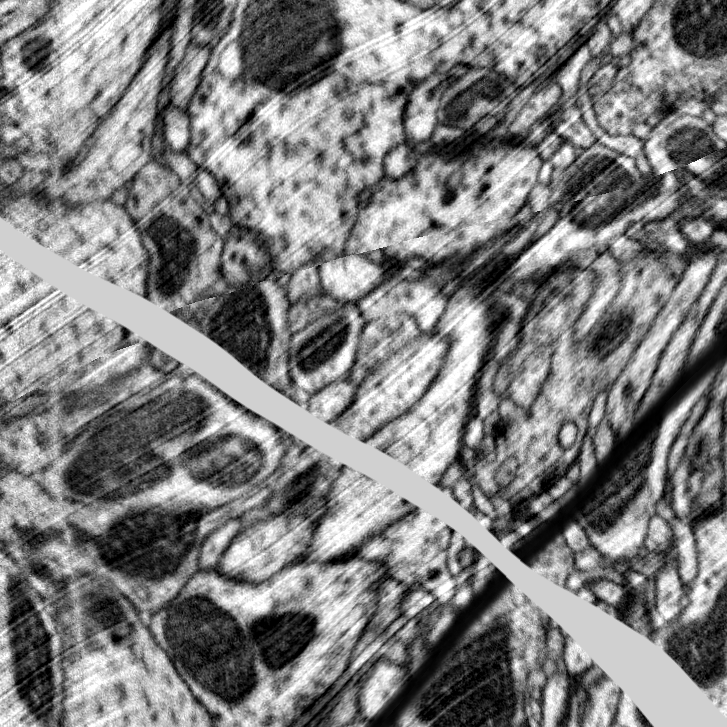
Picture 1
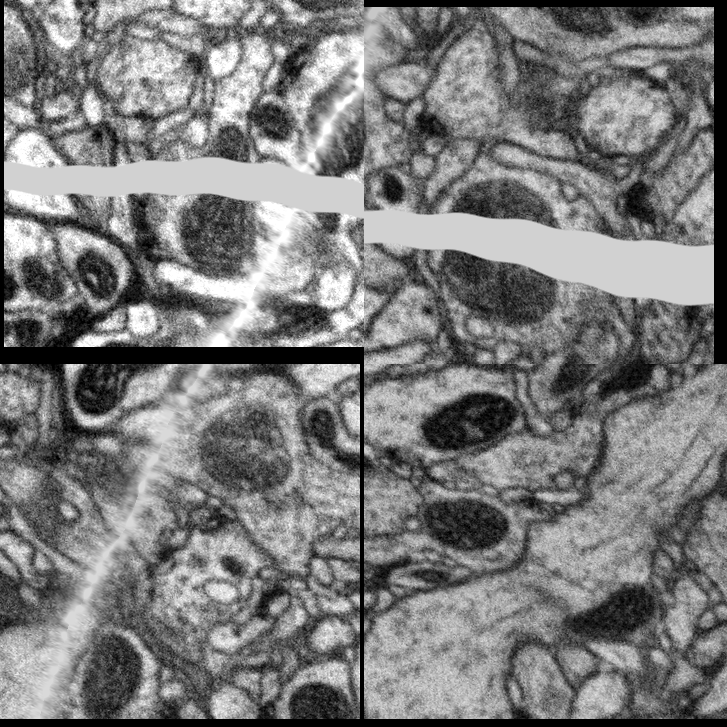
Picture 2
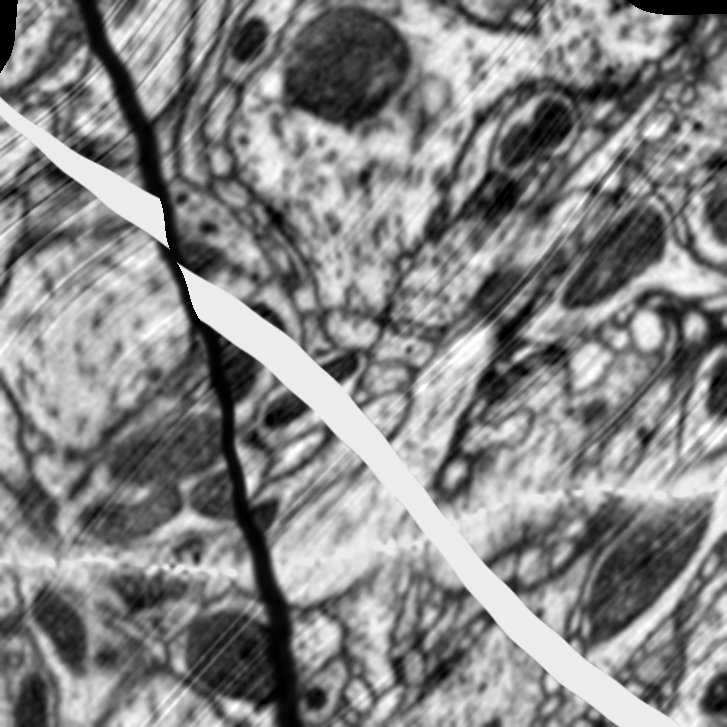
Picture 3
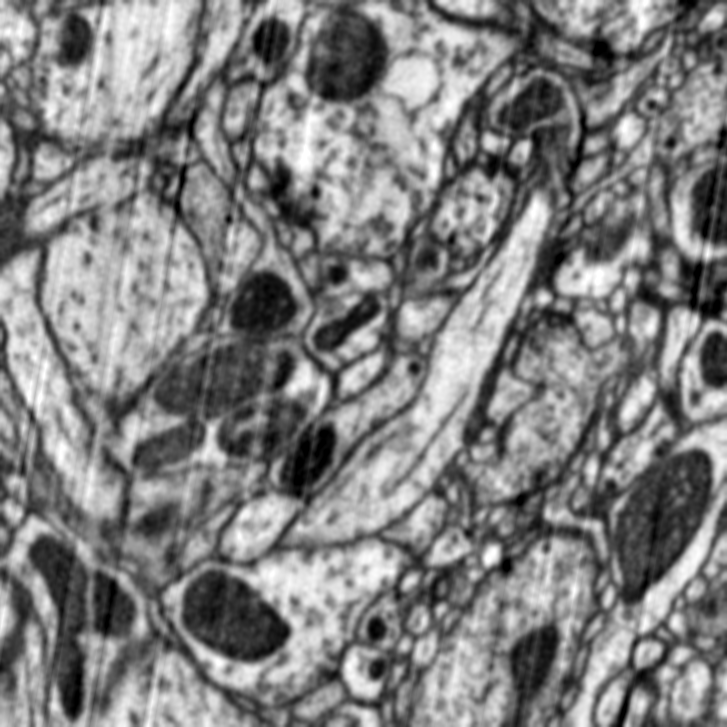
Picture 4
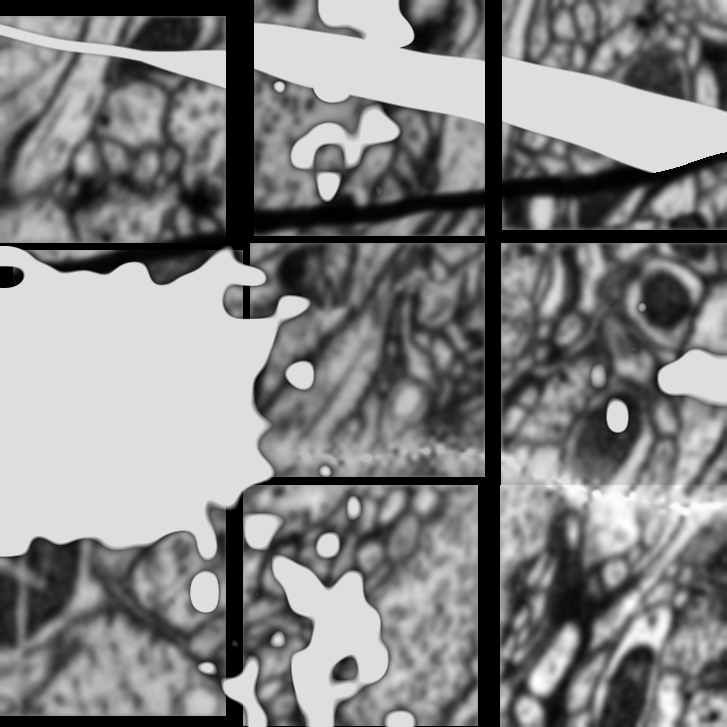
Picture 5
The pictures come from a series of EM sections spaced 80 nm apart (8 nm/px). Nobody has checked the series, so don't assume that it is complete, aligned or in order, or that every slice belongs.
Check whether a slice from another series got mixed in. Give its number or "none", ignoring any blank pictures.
2

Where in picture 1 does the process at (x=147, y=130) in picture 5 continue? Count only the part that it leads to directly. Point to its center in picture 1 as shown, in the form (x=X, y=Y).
(x=187, y=78)

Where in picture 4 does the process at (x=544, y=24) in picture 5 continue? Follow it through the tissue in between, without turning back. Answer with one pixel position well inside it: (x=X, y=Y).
(x=604, y=101)

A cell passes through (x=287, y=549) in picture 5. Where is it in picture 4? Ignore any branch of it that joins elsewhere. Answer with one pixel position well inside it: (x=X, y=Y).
(x=366, y=670)

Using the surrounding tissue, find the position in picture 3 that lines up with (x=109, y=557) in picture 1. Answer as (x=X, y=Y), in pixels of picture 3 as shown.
(x=131, y=595)

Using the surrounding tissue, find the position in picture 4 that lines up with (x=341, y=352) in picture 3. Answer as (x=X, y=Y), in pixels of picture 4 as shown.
(x=354, y=301)

